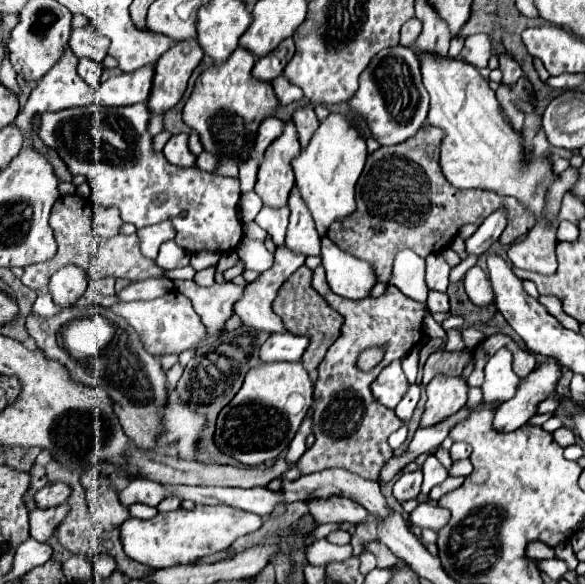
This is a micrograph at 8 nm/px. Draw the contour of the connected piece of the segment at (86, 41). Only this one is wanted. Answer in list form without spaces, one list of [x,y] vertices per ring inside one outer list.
[[[86,24],[82,28],[74,28],[72,30],[72,36],[70,36],[70,50],[82,58],[92,58],[92,60],[98,60],[102,62],[106,52],[108,52],[108,44],[110,40],[106,40],[106,36],[102,36],[98,32],[98,28],[94,28],[92,24]]]

